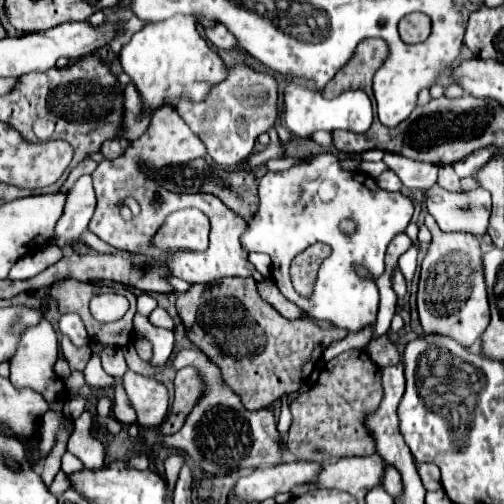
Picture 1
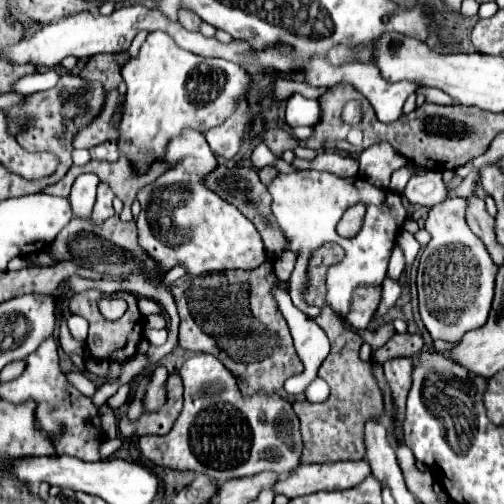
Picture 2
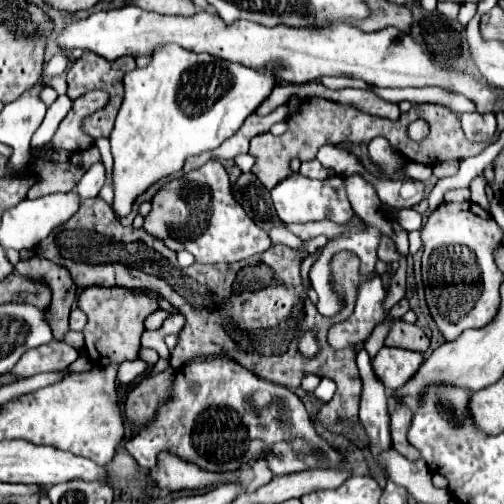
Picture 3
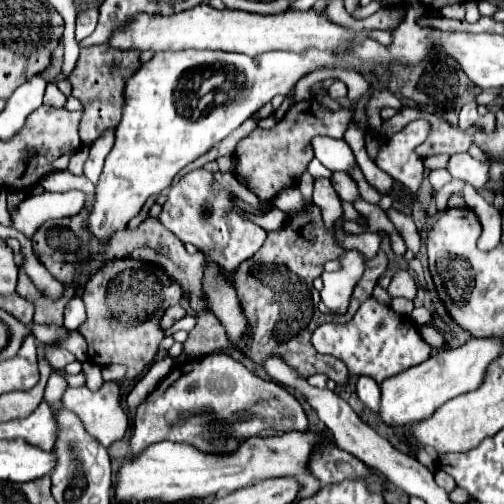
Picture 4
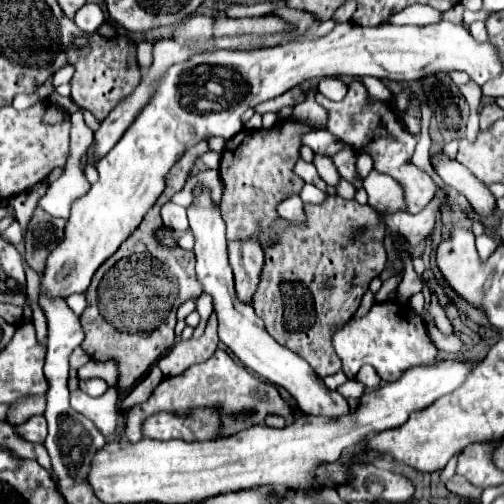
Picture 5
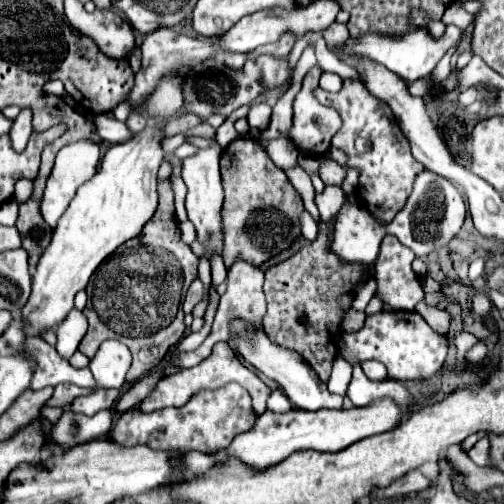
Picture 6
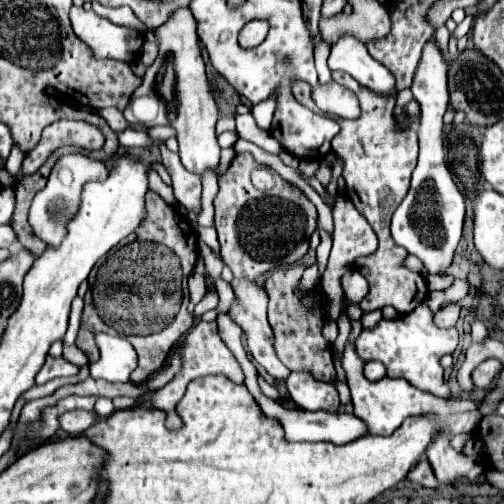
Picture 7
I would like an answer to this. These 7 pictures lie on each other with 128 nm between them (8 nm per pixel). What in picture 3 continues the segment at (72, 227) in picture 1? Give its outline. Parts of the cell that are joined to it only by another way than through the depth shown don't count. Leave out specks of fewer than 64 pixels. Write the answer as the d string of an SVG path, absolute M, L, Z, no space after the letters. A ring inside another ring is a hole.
M94 164L88 168L88 172L82 176L82 180L76 184L76 192L80 196L80 200L88 200L100 194L102 186L104 186L104 164Z

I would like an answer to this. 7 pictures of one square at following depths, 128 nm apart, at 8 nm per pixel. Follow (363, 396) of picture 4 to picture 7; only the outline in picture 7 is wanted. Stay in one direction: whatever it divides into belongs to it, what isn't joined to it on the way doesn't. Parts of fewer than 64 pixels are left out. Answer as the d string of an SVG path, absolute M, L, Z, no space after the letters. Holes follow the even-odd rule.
M378 360L366 362L366 366L364 366L364 376L370 381L378 381L380 378L386 376L386 368L384 368L384 364L380 364Z

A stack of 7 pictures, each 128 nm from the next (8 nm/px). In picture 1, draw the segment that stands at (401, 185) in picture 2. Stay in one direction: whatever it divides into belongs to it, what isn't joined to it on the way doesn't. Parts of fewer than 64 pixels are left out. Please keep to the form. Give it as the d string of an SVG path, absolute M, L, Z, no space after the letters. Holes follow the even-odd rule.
M363 161L360 166L360 171L372 178L378 177L381 172L387 170L388 167L384 164L383 161L379 162L365 162Z

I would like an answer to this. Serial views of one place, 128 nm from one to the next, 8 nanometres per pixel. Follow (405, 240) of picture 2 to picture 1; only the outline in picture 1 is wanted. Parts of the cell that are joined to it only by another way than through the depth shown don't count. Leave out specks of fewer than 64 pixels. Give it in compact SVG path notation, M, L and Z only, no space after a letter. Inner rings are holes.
M410 246L408 252L404 252L398 260L398 266L400 266L400 270L408 282L412 282L412 276L416 272L416 256L418 256L418 248Z

